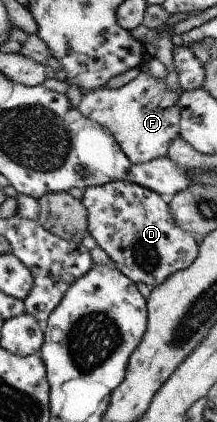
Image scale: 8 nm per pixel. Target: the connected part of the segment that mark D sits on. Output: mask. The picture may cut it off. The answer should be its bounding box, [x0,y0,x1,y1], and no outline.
[80,181,200,288]

